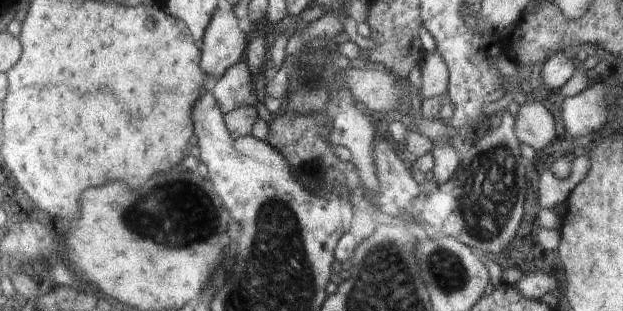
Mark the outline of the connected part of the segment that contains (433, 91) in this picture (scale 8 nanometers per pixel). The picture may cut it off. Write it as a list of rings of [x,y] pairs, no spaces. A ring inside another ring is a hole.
[[[424,52],[423,58],[420,59],[421,90],[419,96],[421,100],[430,97],[446,96],[448,91],[448,74],[446,65],[441,58],[440,53]]]

